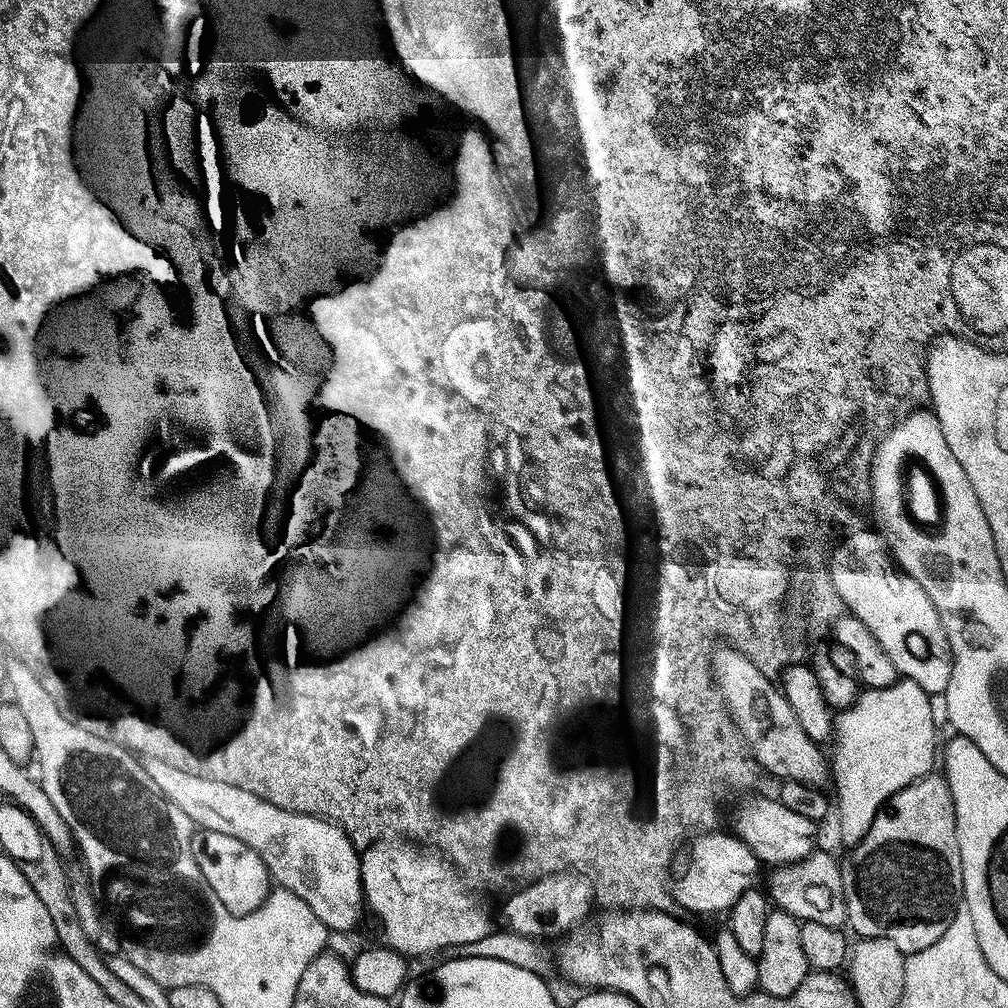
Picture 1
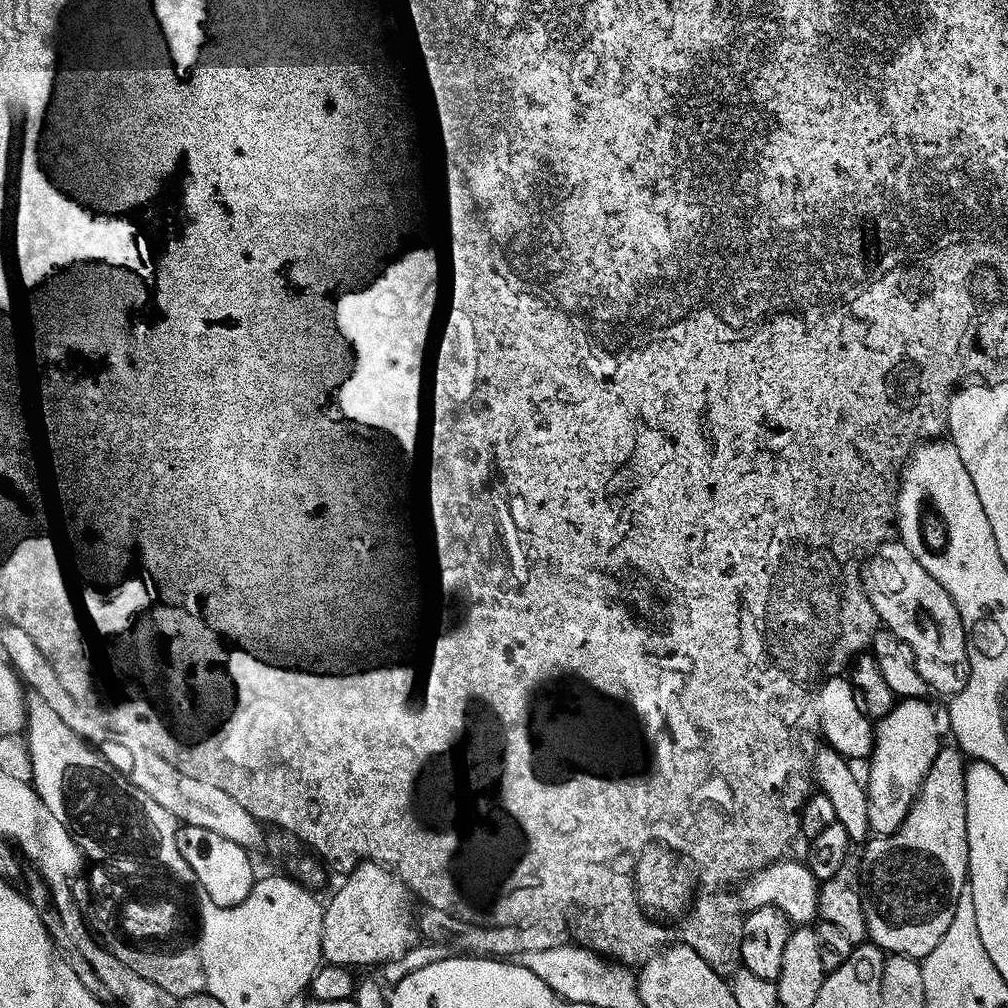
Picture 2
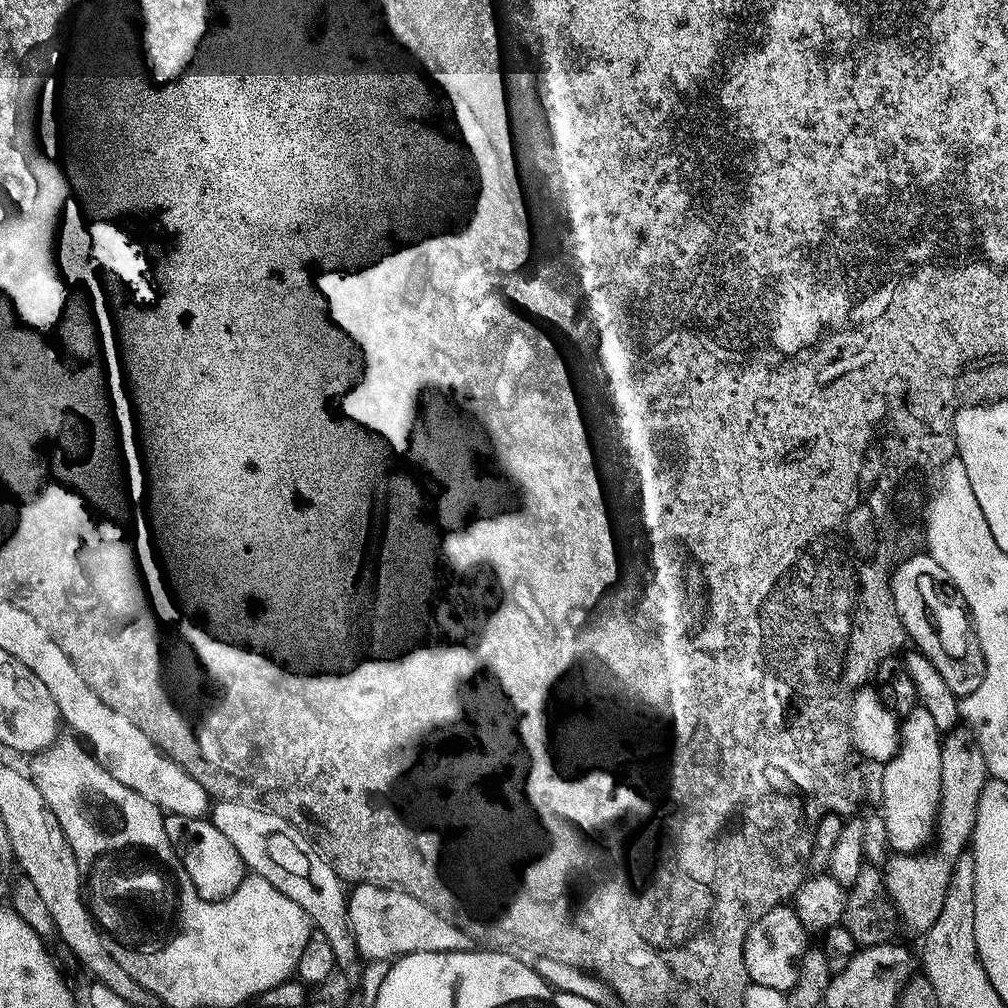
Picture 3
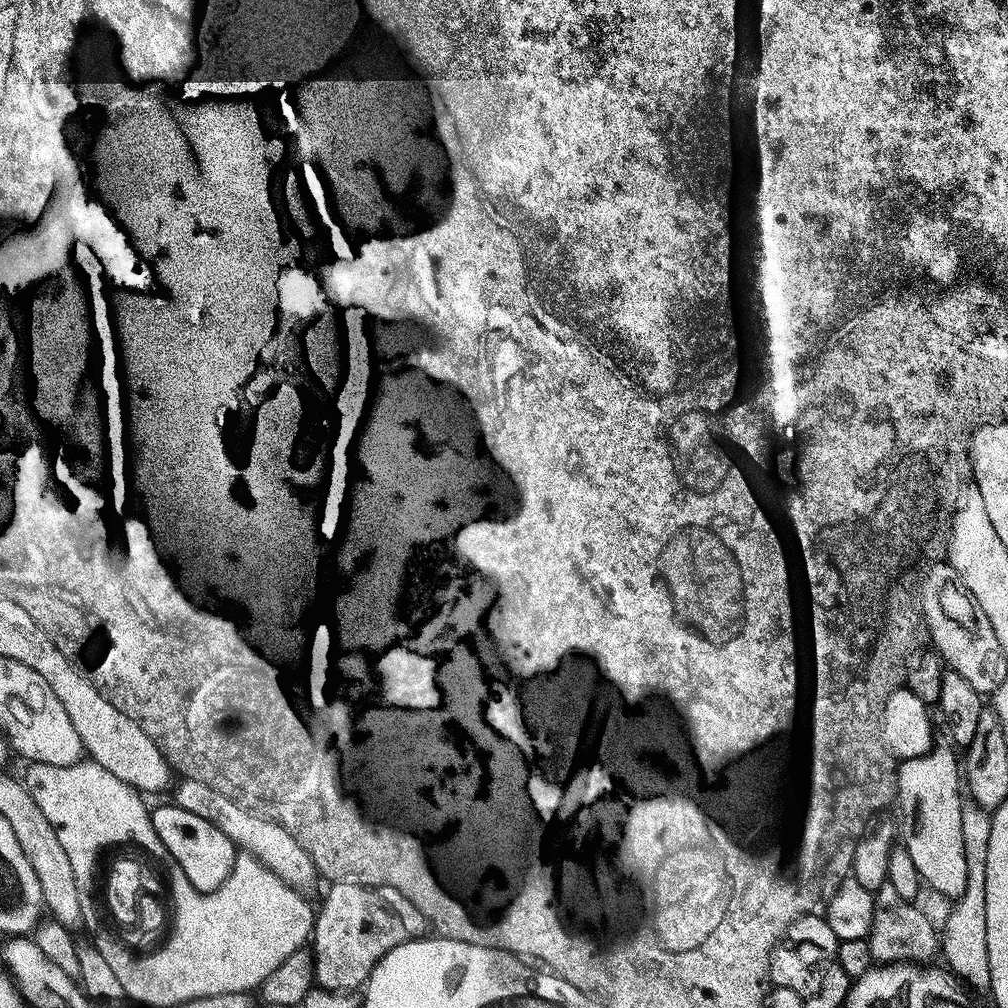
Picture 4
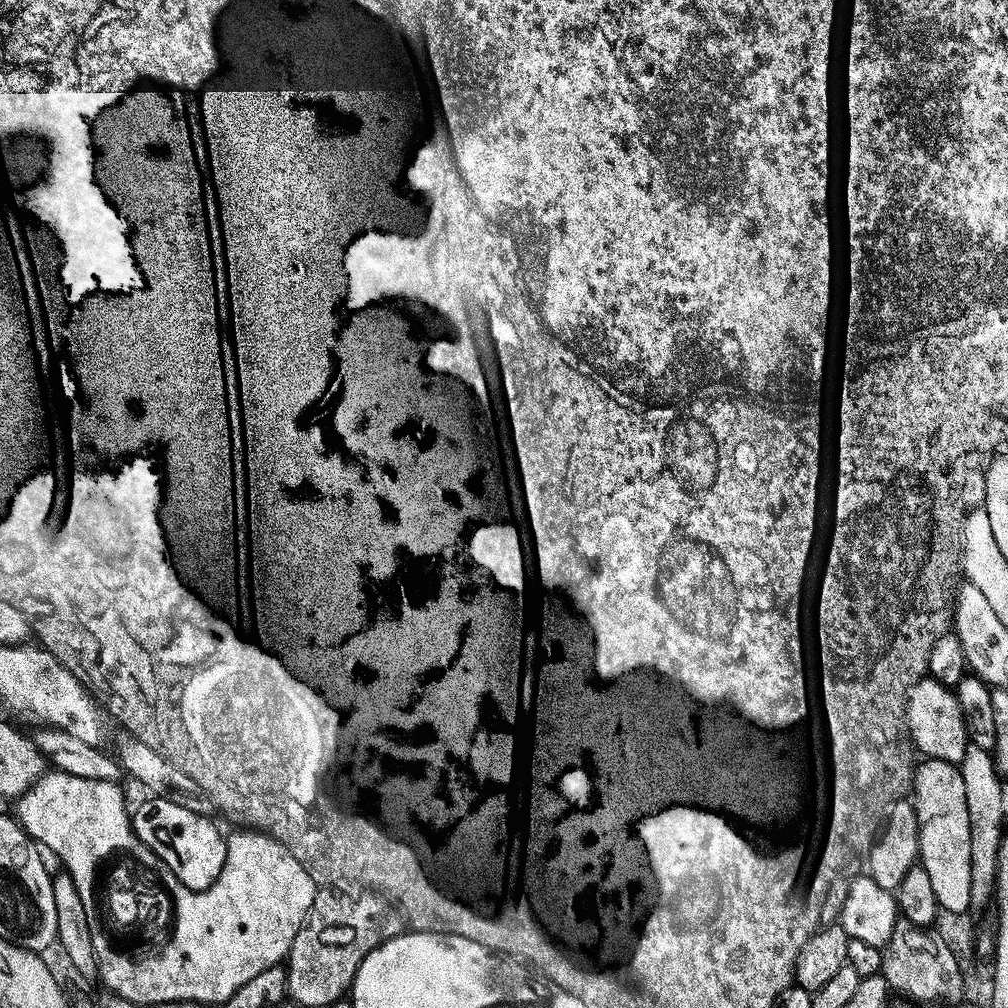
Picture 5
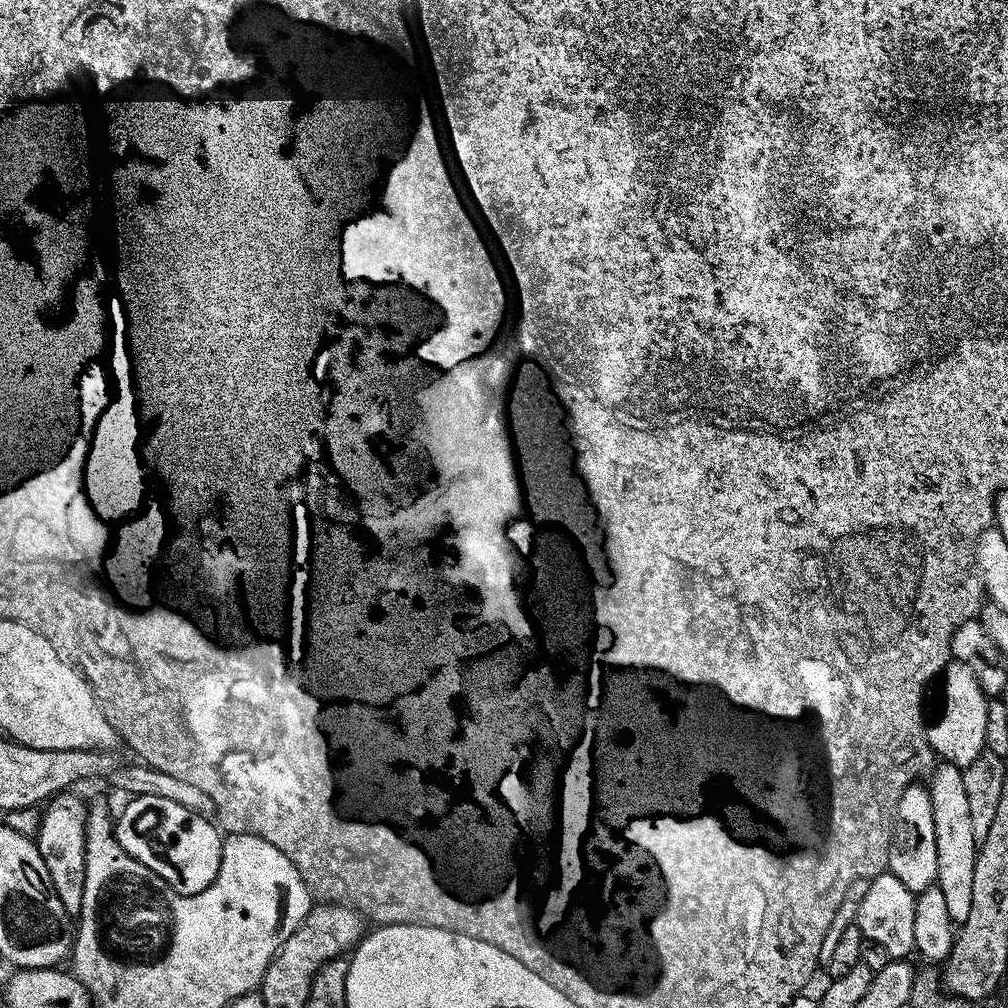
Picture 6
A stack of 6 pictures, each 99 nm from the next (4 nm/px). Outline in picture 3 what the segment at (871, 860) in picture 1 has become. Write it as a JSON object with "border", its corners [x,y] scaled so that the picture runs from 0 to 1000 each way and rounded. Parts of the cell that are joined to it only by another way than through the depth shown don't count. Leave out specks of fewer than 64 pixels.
{"border":[[[949,720],[936,731],[933,743],[935,744],[935,780],[933,781],[933,804],[929,811],[929,824],[927,838],[929,845],[914,843],[904,847],[889,847],[881,857],[881,862],[875,865],[875,880],[881,886],[881,892],[889,900],[889,908],[905,925],[919,927],[931,915],[931,907],[935,907],[935,895],[938,895],[938,883],[942,879],[944,860],[948,853],[961,840],[964,824],[968,818],[970,808],[970,792],[974,788],[976,779],[982,773],[980,757],[972,738],[968,734],[968,727],[959,720]]]}

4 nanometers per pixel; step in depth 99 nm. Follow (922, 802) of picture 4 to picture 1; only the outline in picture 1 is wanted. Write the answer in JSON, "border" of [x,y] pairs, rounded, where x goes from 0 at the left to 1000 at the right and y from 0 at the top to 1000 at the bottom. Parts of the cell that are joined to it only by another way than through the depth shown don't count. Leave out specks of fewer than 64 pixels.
{"border":[[[893,673],[878,683],[854,686],[846,698],[828,711],[829,743],[823,746],[823,774],[826,779],[829,777],[827,802],[833,805],[833,829],[841,839],[852,837],[869,809],[886,790],[926,765],[925,757],[931,754],[931,738],[929,742],[929,710],[925,707],[925,694],[926,691],[917,687],[911,677]]]}

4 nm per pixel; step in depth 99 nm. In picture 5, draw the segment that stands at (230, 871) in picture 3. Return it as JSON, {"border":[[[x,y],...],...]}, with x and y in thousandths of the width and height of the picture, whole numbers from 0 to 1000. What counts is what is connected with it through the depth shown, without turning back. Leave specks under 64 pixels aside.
{"border":[[[158,792],[152,798],[134,799],[129,816],[136,833],[157,847],[165,859],[169,859],[171,869],[180,873],[189,885],[202,885],[214,875],[220,859],[224,855],[226,833],[218,830],[218,825],[205,810],[197,810],[185,800],[173,800],[173,796]]]}

